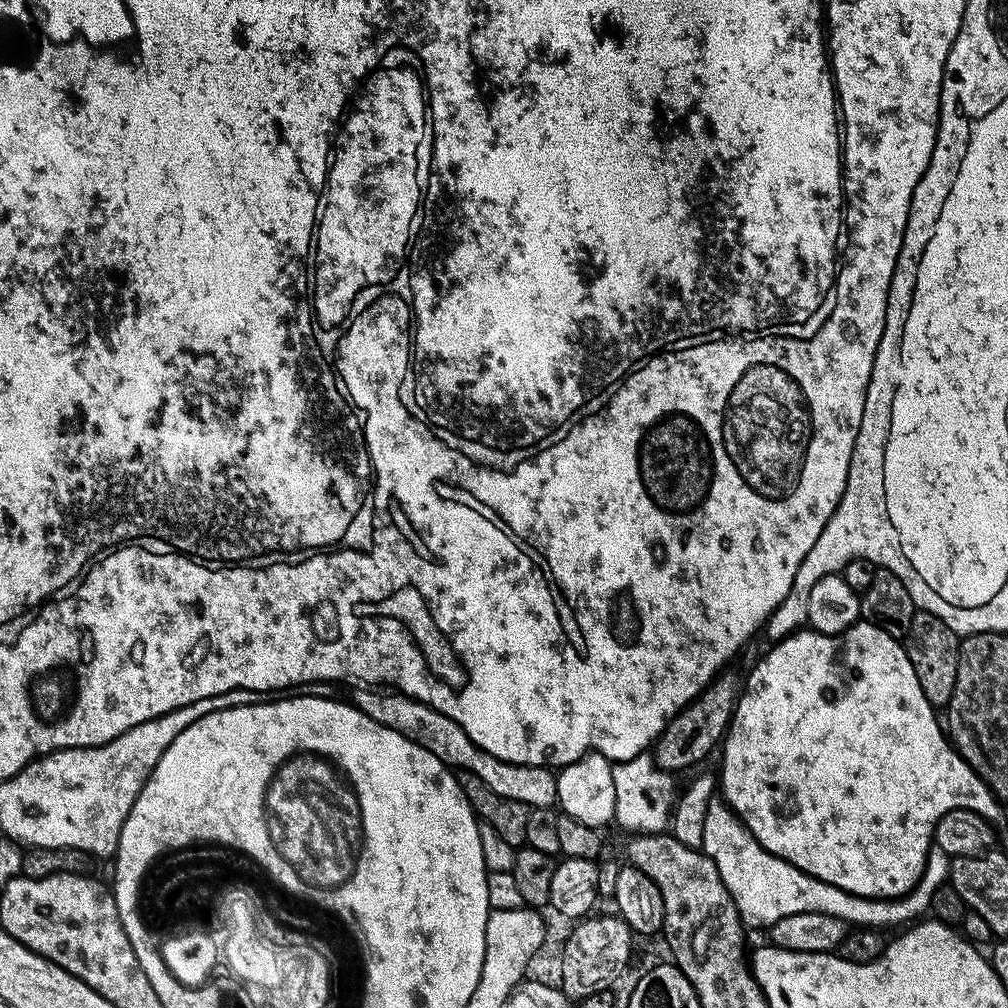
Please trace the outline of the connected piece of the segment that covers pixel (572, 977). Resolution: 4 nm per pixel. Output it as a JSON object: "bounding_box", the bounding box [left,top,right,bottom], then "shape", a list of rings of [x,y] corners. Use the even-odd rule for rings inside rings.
{"bounding_box":[559,915,634,1002],"shape":[[[589,915],[575,925],[564,944],[564,953],[560,956],[559,987],[565,996],[573,1002],[583,1002],[590,994],[607,992],[614,978],[629,967],[632,956],[634,933],[619,915]]]}

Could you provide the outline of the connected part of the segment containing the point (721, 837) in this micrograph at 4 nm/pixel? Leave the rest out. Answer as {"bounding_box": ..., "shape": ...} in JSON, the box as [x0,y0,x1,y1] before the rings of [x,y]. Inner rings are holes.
{"bounding_box":[702,794,950,930],"shape":[[[713,794],[710,806],[706,806],[706,818],[702,822],[702,850],[712,859],[714,866],[718,866],[718,874],[730,898],[734,898],[740,921],[749,929],[767,930],[774,922],[778,922],[778,918],[786,918],[790,914],[830,914],[856,928],[899,929],[923,917],[929,911],[931,899],[938,888],[949,883],[950,858],[942,849],[933,846],[928,850],[922,878],[918,878],[918,882],[905,896],[875,900],[838,890],[838,886],[830,886],[830,882],[822,882],[798,870],[798,866],[770,854],[770,850],[760,845],[758,838],[750,834],[748,827],[736,817],[736,811],[719,794]]]}

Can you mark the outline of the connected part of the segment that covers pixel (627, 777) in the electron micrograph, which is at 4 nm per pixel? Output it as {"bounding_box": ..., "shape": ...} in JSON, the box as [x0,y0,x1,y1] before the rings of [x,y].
{"bounding_box":[613,754,677,835],"shape":[[[641,754],[613,763],[614,810],[617,826],[630,834],[659,835],[669,825],[674,811],[674,793],[677,791],[673,773],[665,772],[651,755]]]}

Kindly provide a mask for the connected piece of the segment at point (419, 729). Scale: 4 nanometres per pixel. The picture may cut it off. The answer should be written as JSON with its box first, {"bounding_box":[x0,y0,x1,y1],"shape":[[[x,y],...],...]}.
{"bounding_box":[350,686,558,808],"shape":[[[360,686],[350,697],[351,703],[359,712],[365,712],[374,722],[382,722],[390,730],[398,730],[410,742],[430,750],[443,764],[453,770],[478,774],[494,794],[502,794],[502,798],[514,798],[514,802],[522,802],[527,808],[551,808],[556,804],[558,786],[556,772],[547,766],[530,766],[529,764],[511,764],[502,758],[494,758],[486,750],[482,750],[454,722],[454,718],[446,718],[446,714],[438,714],[429,704],[415,700],[413,696],[403,695],[395,690],[373,690],[368,686]]]}

